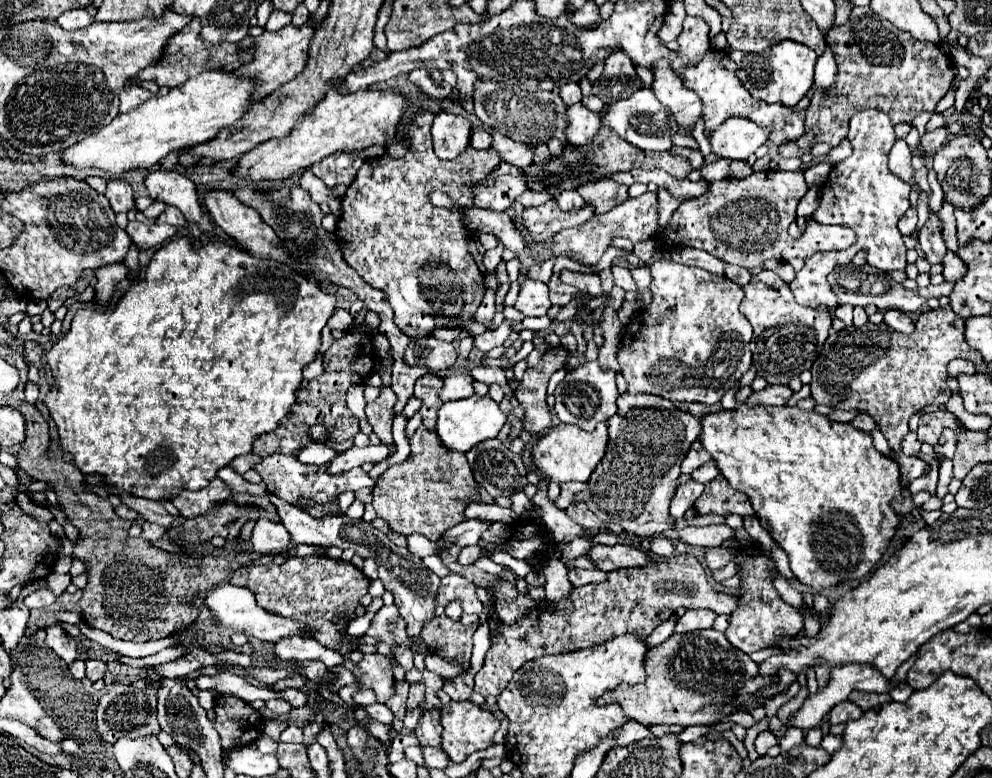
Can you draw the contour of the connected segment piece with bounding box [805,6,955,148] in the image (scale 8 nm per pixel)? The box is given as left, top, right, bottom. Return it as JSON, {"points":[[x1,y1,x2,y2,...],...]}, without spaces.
{"points":[[855,6,843,26,833,26,827,32,827,46,835,54,837,80,827,94,813,86,805,132,813,132,817,142,827,142,833,148,847,136,847,124,855,112,879,108,893,124,911,122,925,110,933,112,955,78,953,62,941,48,911,40,893,24,881,22,869,6]]}

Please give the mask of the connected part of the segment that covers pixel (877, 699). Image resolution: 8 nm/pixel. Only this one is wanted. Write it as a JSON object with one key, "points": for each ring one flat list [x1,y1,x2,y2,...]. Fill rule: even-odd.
{"points":[[853,692,849,696,849,702,857,704,863,712,867,710,879,710,883,704,891,702,889,694,865,694,865,692]]}

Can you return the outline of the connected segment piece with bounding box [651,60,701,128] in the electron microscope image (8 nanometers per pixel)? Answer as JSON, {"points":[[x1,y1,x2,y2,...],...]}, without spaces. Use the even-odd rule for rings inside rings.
{"points":[[657,60,653,64,653,94,657,100,671,108,675,120,679,124,687,124,693,128,701,116,701,100,695,92,683,86,679,74,673,70,669,60]]}

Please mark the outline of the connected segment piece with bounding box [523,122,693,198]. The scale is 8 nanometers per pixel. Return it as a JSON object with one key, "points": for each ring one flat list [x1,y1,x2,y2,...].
{"points":[[601,122,601,128,599,128,599,132,595,134,595,138,591,142,587,142,583,146,571,146,571,148,565,146,561,158,549,158,549,162,543,168,537,166,537,164,525,166,523,174,525,174,525,182,527,182,529,190,533,190,533,192,547,190,555,198,563,190,577,190,579,186,603,180,609,174,640,168,643,170,661,168,661,170,667,170,669,174,681,176,681,178,685,178,693,170,689,166,687,158,679,156,679,154,672,154,670,151,645,152,639,150,639,148,627,144,625,140,621,140,615,132,611,132,609,126,605,126]]}

